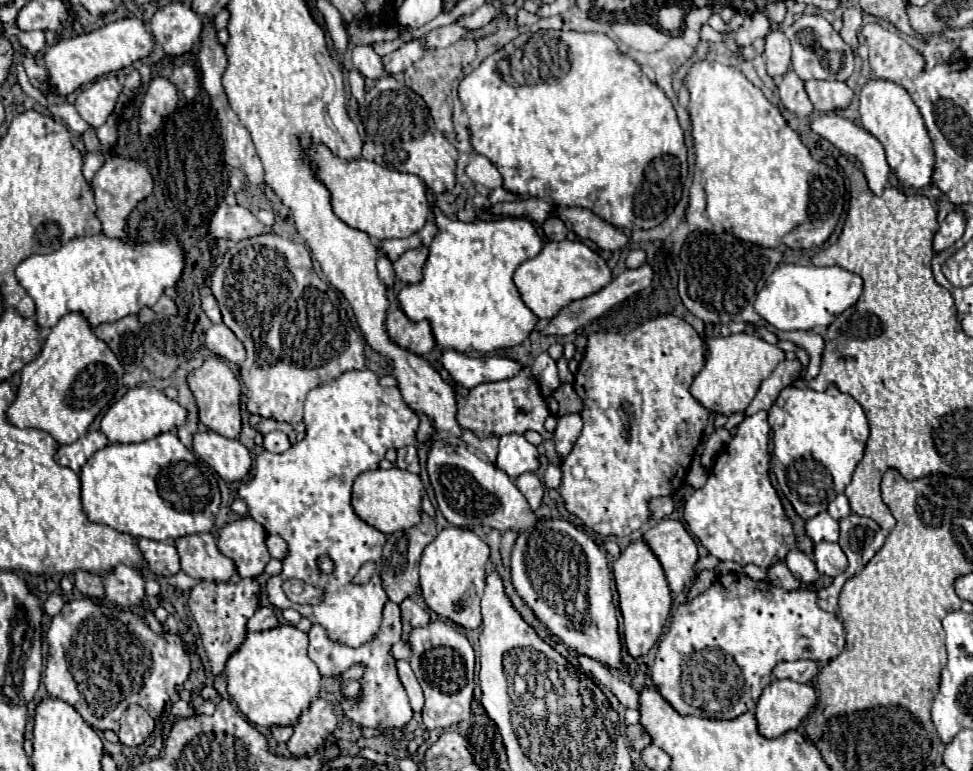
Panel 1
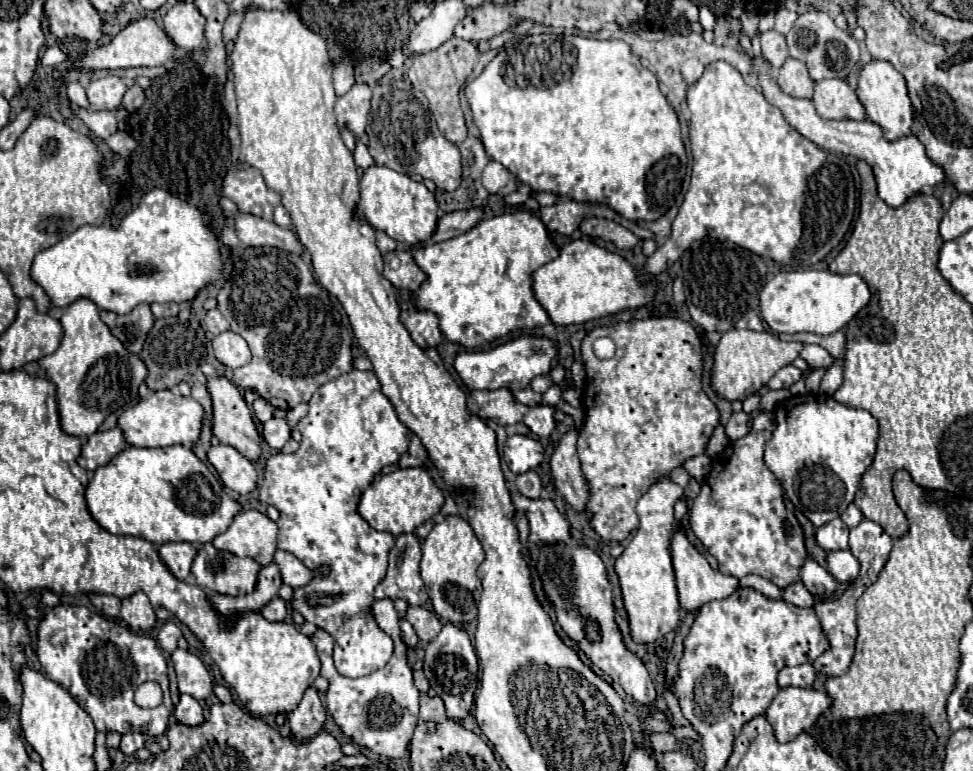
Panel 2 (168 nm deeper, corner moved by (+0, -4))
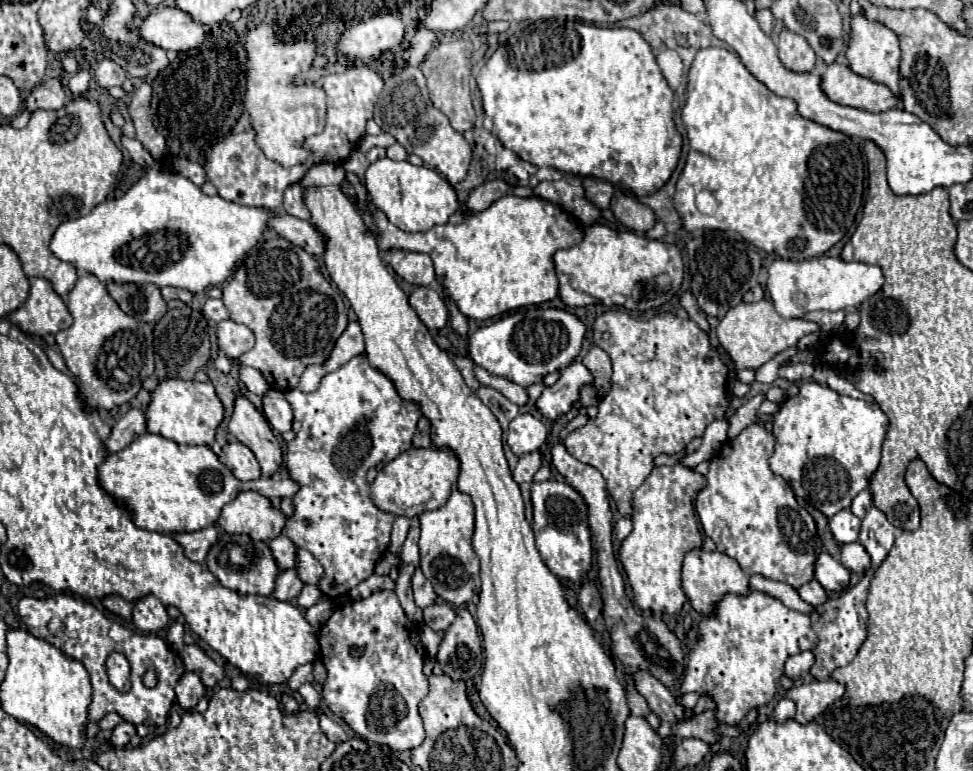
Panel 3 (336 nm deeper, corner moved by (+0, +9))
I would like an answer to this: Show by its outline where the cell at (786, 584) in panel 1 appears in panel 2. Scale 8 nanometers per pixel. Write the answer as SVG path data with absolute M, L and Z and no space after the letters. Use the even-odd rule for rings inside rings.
M790 583L788 587L782 589L782 599L786 603L798 605L798 607L812 607L814 605L814 597L808 593L808 589L802 583Z

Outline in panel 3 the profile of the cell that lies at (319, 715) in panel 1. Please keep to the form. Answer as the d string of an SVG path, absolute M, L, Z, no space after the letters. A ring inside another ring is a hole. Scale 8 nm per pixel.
M308 662L308 664L304 664L304 666L298 666L298 668L292 672L292 678L288 680L290 690L296 690L296 688L300 688L302 684L314 680L314 676L312 676L312 666L314 666L314 662Z

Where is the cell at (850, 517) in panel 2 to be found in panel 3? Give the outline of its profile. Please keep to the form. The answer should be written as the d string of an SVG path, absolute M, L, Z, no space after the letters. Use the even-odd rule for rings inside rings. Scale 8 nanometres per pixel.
M862 490L862 492L854 498L850 510L852 510L854 516L864 518L864 514L866 514L868 508L870 508L870 504L872 504L872 494L870 494L870 490Z

